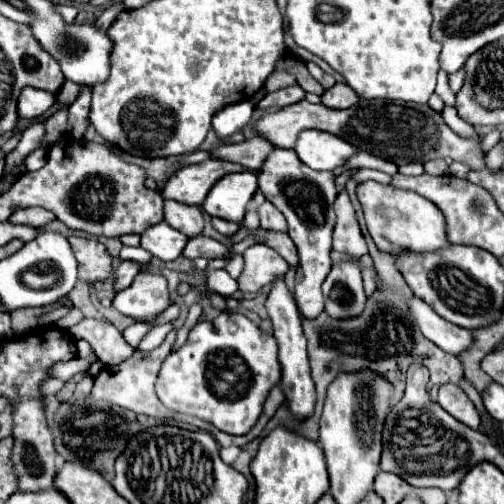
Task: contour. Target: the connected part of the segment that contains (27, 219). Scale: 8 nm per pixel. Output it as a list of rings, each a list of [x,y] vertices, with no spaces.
[[[26,207],[26,209],[16,209],[8,221],[20,223],[20,225],[30,225],[30,227],[42,227],[52,219],[56,219],[56,217],[42,207]]]

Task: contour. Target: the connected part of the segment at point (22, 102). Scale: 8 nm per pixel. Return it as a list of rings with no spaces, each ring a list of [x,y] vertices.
[[[24,87],[18,95],[18,117],[34,119],[46,113],[54,105],[54,101],[56,101],[54,93],[34,89],[34,87]]]

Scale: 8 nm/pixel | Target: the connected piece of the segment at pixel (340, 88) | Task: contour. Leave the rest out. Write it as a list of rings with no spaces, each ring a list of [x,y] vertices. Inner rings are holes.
[[[334,83],[334,87],[324,91],[324,95],[322,95],[322,103],[332,109],[348,109],[348,107],[356,105],[358,99],[360,97],[346,83]]]

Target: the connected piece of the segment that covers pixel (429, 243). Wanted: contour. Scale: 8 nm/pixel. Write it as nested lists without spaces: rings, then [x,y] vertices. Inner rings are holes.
[[[376,181],[360,183],[356,189],[356,195],[362,203],[368,233],[382,253],[388,253],[388,255],[400,255],[404,251],[434,253],[438,249],[452,245],[446,233],[444,215],[426,197],[414,191],[396,189],[392,185],[382,185]]]

